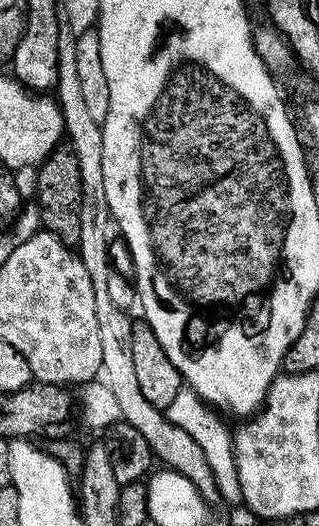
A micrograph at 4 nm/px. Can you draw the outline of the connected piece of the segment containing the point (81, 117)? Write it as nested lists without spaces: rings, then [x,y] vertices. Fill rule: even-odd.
[[[61,29],[58,36],[58,76],[56,77],[56,85],[54,87],[60,103],[60,110],[64,113],[64,126],[67,137],[70,139],[70,145],[73,152],[78,156],[78,168],[82,168],[82,228],[80,229],[80,245],[78,253],[82,264],[86,268],[86,272],[90,272],[90,284],[94,284],[94,312],[98,312],[98,336],[102,336],[102,380],[110,388],[110,392],[114,392],[114,400],[118,400],[118,408],[123,421],[127,422],[133,428],[146,438],[153,455],[157,459],[160,458],[165,467],[169,470],[176,470],[182,476],[190,479],[200,493],[205,498],[212,500],[217,497],[216,481],[210,472],[210,464],[206,464],[206,456],[202,452],[202,448],[198,448],[198,444],[186,432],[182,432],[177,426],[172,425],[167,413],[158,408],[154,408],[154,404],[150,404],[150,400],[146,400],[146,396],[142,396],[142,391],[138,389],[138,380],[134,377],[134,352],[130,349],[130,340],[132,339],[132,323],[133,319],[127,313],[114,304],[114,300],[110,300],[110,276],[114,269],[109,262],[108,246],[110,241],[110,233],[108,234],[108,226],[113,225],[112,213],[106,204],[106,183],[102,180],[102,136],[104,131],[102,126],[95,122],[93,117],[89,115],[89,109],[86,108],[84,97],[81,93],[81,84],[78,80],[77,73],[77,57],[75,56],[76,35],[71,30]]]

